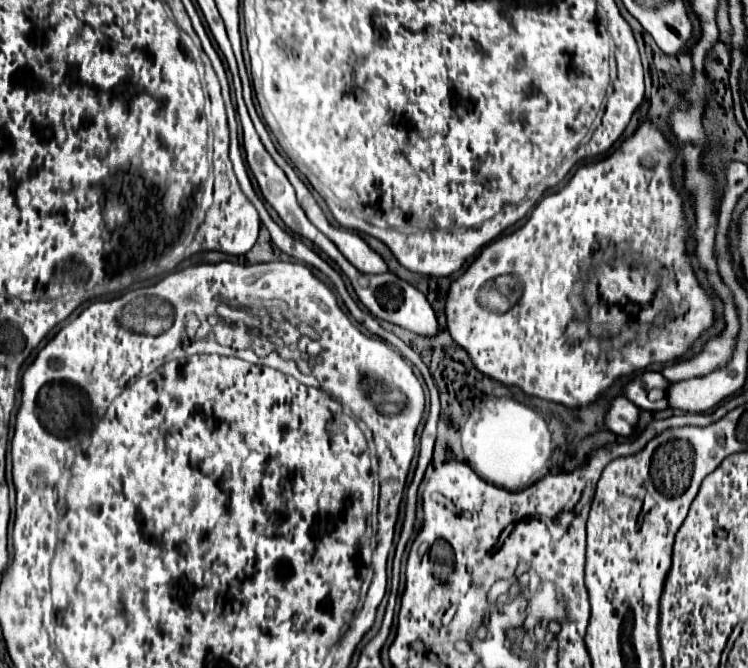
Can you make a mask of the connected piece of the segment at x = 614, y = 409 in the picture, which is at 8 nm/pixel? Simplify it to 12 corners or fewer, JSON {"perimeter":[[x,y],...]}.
{"perimeter":[[615,397],[603,423],[615,435],[631,435],[639,409]]}

